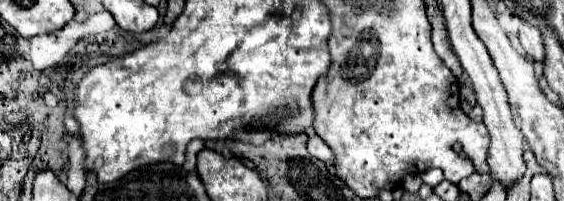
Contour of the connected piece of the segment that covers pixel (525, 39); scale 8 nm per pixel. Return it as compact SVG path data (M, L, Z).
M522 22L520 24L520 42L528 56L532 56L536 62L544 64L544 44L542 44L542 36L540 36L538 28L532 28L530 24Z

